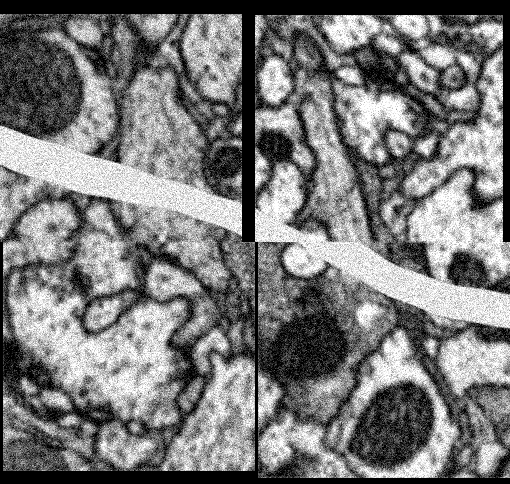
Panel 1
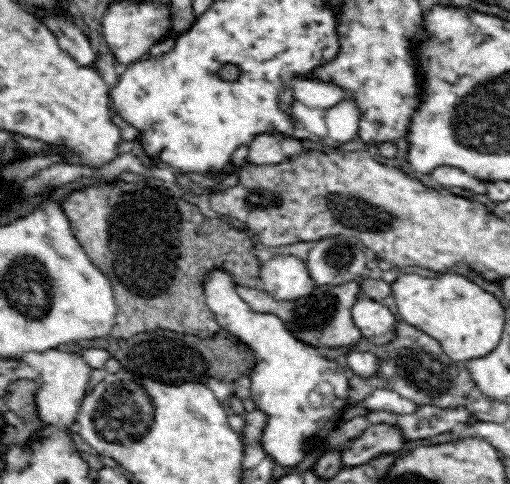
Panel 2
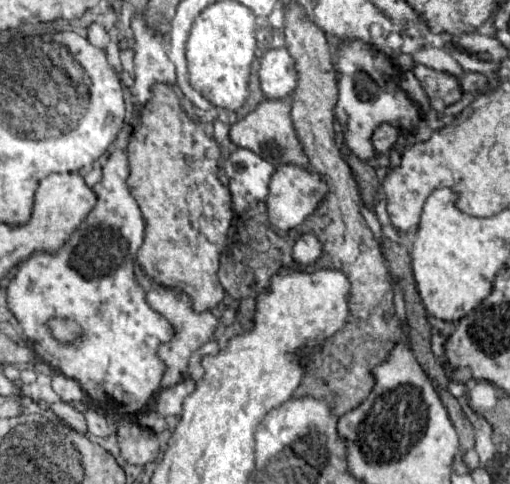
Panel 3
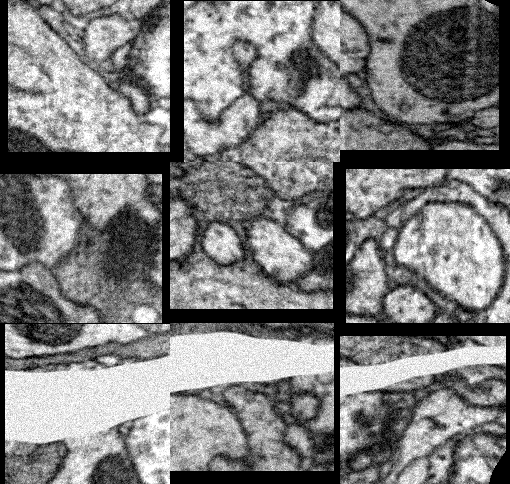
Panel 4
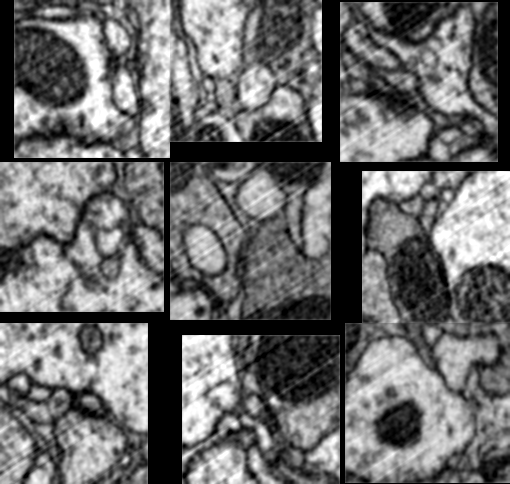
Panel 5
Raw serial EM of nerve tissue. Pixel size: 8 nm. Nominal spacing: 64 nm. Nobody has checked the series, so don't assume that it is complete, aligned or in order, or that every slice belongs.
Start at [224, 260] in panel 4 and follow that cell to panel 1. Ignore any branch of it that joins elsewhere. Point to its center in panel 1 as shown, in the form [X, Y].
[305, 259]

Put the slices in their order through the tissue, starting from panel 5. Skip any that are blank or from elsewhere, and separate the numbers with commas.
5, 2, 1, 4, 3

